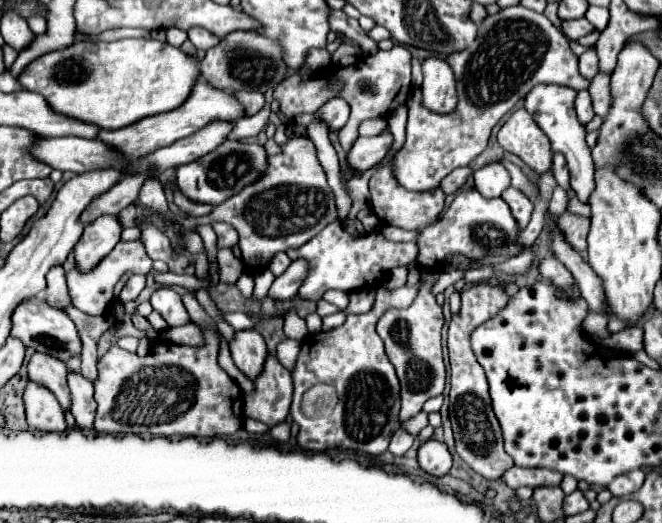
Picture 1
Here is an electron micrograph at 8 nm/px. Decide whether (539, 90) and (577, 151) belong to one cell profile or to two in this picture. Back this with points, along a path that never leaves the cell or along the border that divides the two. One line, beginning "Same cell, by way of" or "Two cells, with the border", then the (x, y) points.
Same cell, by way of (565, 127)

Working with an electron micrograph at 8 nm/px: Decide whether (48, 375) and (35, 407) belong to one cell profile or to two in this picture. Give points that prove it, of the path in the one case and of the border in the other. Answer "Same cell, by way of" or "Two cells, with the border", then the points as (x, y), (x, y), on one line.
Two cells, with the border (27, 379), (32, 379), (48, 388), (56, 396), (60, 406), (65, 411)

